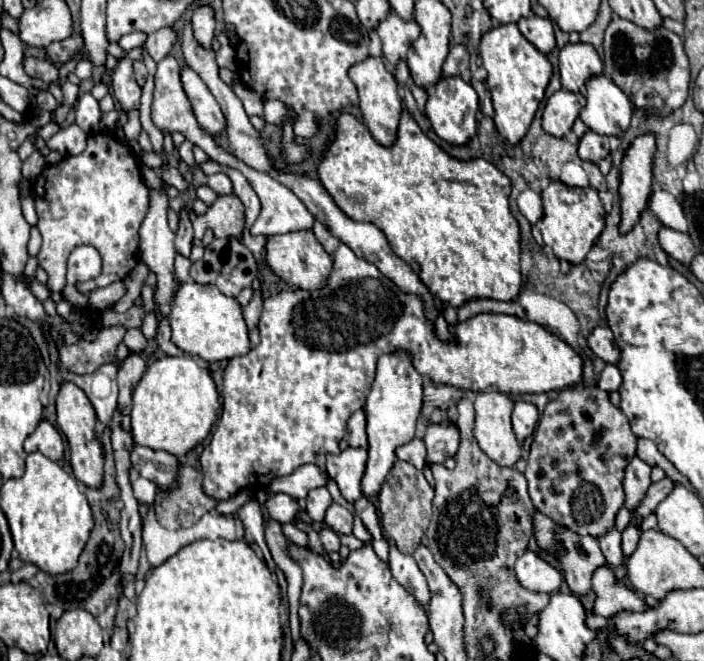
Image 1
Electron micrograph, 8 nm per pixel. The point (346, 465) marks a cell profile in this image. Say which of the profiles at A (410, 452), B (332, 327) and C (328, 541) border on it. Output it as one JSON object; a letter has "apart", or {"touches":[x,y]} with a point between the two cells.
{"A":"apart","B":{"touches":[332,453]},"C":"apart"}

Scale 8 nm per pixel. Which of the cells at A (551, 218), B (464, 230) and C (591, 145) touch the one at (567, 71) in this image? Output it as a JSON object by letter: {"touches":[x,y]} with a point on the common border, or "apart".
{"A":"apart","B":"apart","C":"apart"}

